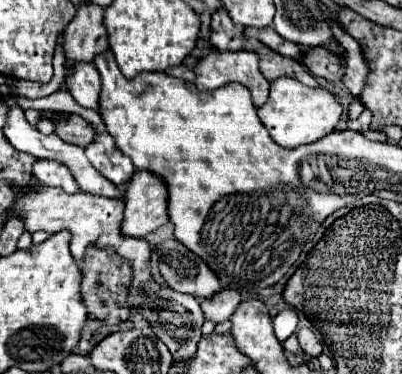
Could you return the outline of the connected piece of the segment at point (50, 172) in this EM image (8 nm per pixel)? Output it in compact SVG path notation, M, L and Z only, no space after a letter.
M37 158L37 162L33 164L33 176L49 186L61 186L65 188L65 192L79 192L73 174L59 160Z

